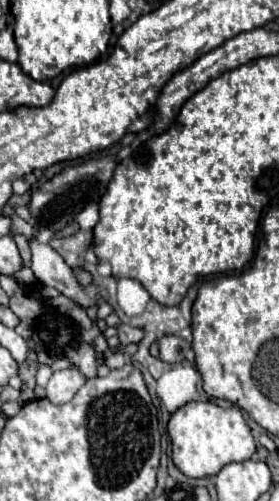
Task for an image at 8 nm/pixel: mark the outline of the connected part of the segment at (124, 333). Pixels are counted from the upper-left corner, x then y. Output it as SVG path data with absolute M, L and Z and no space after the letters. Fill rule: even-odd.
M117 325L117 337L121 341L121 345L129 345L129 343L139 343L143 339L143 331L131 325Z

